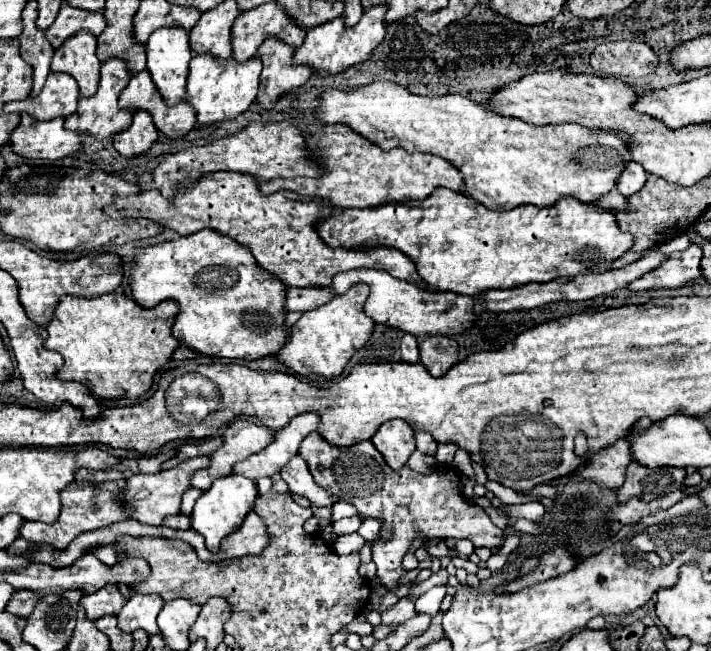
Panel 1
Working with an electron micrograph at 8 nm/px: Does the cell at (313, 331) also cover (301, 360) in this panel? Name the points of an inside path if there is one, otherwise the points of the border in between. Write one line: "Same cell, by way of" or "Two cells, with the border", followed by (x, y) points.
Same cell, by way of (309, 347)

